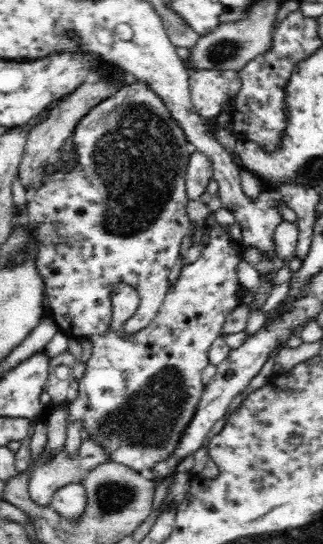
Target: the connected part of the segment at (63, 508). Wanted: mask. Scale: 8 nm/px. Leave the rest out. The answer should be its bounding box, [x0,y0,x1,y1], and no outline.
[49,483,87,522]

